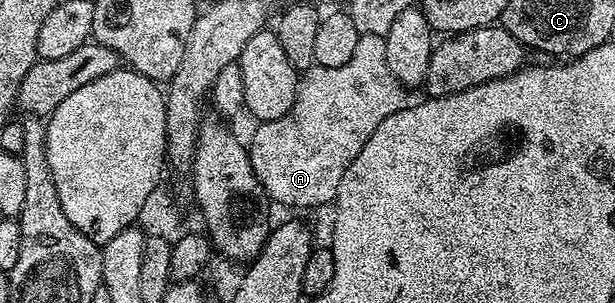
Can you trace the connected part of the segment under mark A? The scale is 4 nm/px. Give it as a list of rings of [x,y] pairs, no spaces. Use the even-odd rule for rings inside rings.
[[[377,34],[361,35],[349,63],[344,63],[341,67],[321,67],[314,64],[311,68],[302,70],[293,107],[289,107],[289,111],[285,111],[281,119],[258,122],[254,126],[255,134],[249,140],[253,171],[263,184],[268,198],[276,206],[330,206],[341,187],[345,171],[349,171],[349,163],[353,163],[353,159],[361,155],[361,147],[369,143],[369,135],[373,135],[373,131],[377,131],[377,127],[381,127],[381,123],[385,123],[389,115],[405,108],[409,101],[407,94],[408,90],[390,71],[385,59],[384,38]]]

